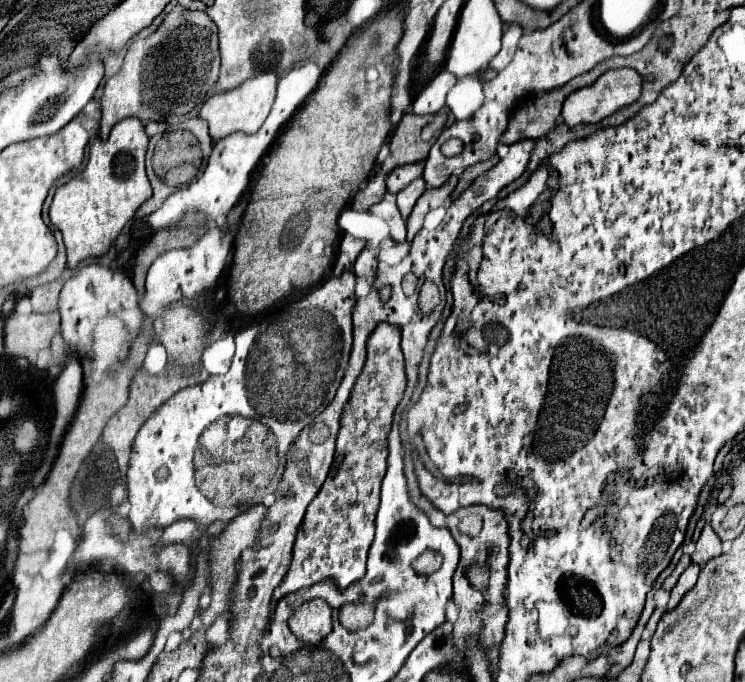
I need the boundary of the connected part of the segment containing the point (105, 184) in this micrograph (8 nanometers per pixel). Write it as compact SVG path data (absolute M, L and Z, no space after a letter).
M128 117L114 125L108 141L96 139L90 147L86 169L56 189L50 205L50 221L64 237L70 269L76 269L86 257L104 255L122 227L134 217L136 209L152 197L152 187L144 169L146 149L148 135L142 121Z

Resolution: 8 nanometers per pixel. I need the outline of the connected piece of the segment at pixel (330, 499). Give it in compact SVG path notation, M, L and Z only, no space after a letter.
M380 323L368 339L368 359L364 371L358 377L352 397L342 413L336 453L344 459L340 465L332 467L320 491L308 505L294 543L292 565L284 581L274 591L272 603L278 603L280 597L310 587L322 579L336 579L336 585L344 589L364 577L368 549L376 529L380 483L386 473L388 431L404 389L406 371L400 349L400 331L394 325Z

